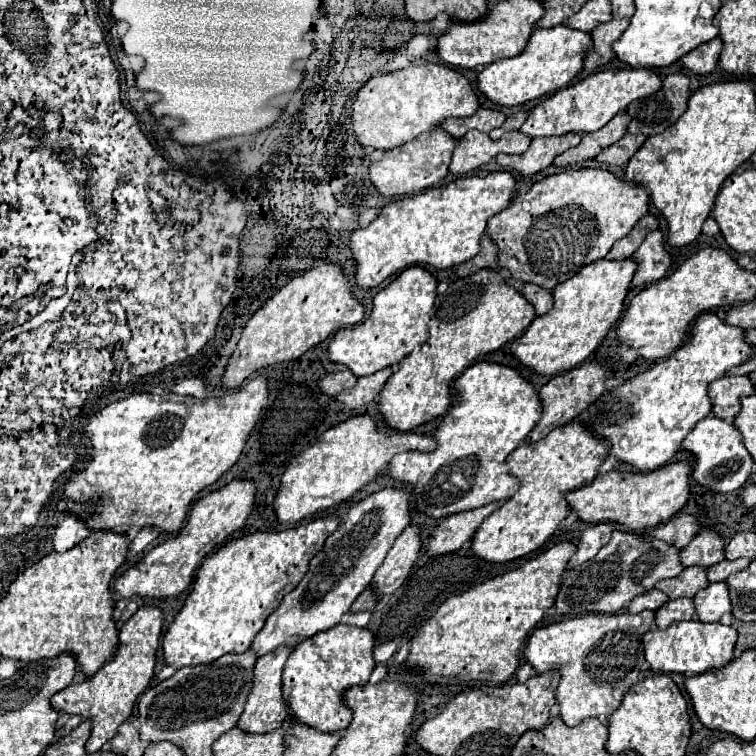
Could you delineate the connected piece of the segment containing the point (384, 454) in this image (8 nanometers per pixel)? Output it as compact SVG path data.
M367 413L349 417L347 421L327 429L313 445L289 461L275 497L277 519L281 523L297 523L315 511L329 509L349 499L355 491L373 481L377 473L387 467L387 461L395 457L395 453L411 449L431 451L435 449L435 439L431 435L409 431L381 433L377 419Z

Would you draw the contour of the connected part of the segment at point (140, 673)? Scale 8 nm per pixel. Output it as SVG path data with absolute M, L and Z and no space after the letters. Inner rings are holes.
M141 605L129 621L123 623L119 629L119 649L117 655L111 663L103 665L93 677L85 679L79 685L69 685L63 691L55 693L51 697L51 705L59 711L65 713L79 713L83 719L93 719L93 729L91 737L85 743L87 753L99 751L107 739L113 739L119 725L131 715L137 697L149 687L153 673L155 673L155 663L157 663L157 649L159 649L159 639L163 635L163 611L155 605Z

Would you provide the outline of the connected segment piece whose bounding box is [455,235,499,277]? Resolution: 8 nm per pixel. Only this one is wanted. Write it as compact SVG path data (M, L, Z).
M483 235L481 237L481 251L467 263L463 263L461 267L457 267L455 271L459 273L459 277L463 275L469 275L473 271L479 271L483 267L495 267L497 263L497 257L499 257L499 247L497 243L489 237L489 235Z

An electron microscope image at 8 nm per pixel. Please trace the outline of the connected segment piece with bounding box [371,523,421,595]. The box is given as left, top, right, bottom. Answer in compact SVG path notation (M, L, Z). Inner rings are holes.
M411 523L401 535L399 541L395 541L395 549L387 553L387 561L379 567L375 573L371 585L375 585L375 591L381 595L389 595L395 589L403 585L407 575L411 573L417 557L421 553L421 527L417 523Z

